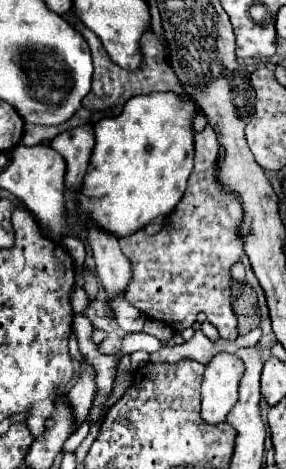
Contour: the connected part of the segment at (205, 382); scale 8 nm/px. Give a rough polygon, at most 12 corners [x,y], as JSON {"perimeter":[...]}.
{"perimeter":[[218,353],[202,379],[202,419],[226,421],[244,363]]}

